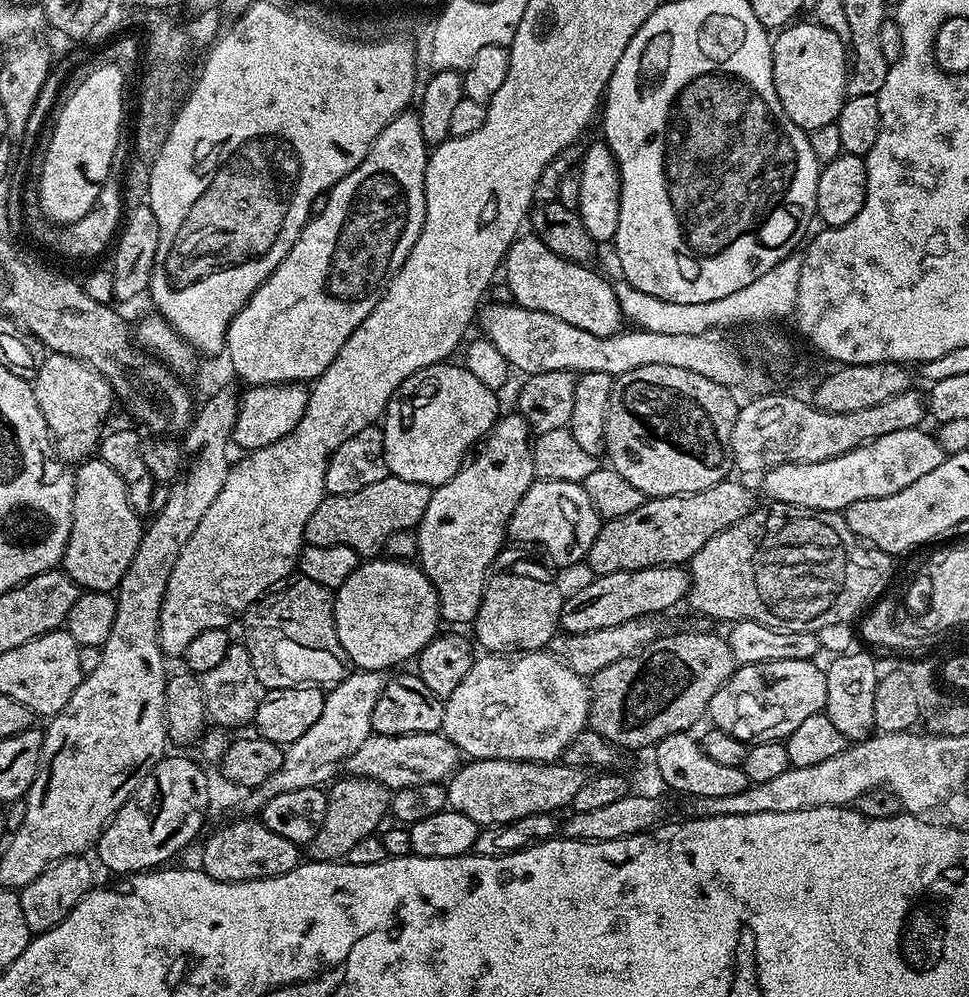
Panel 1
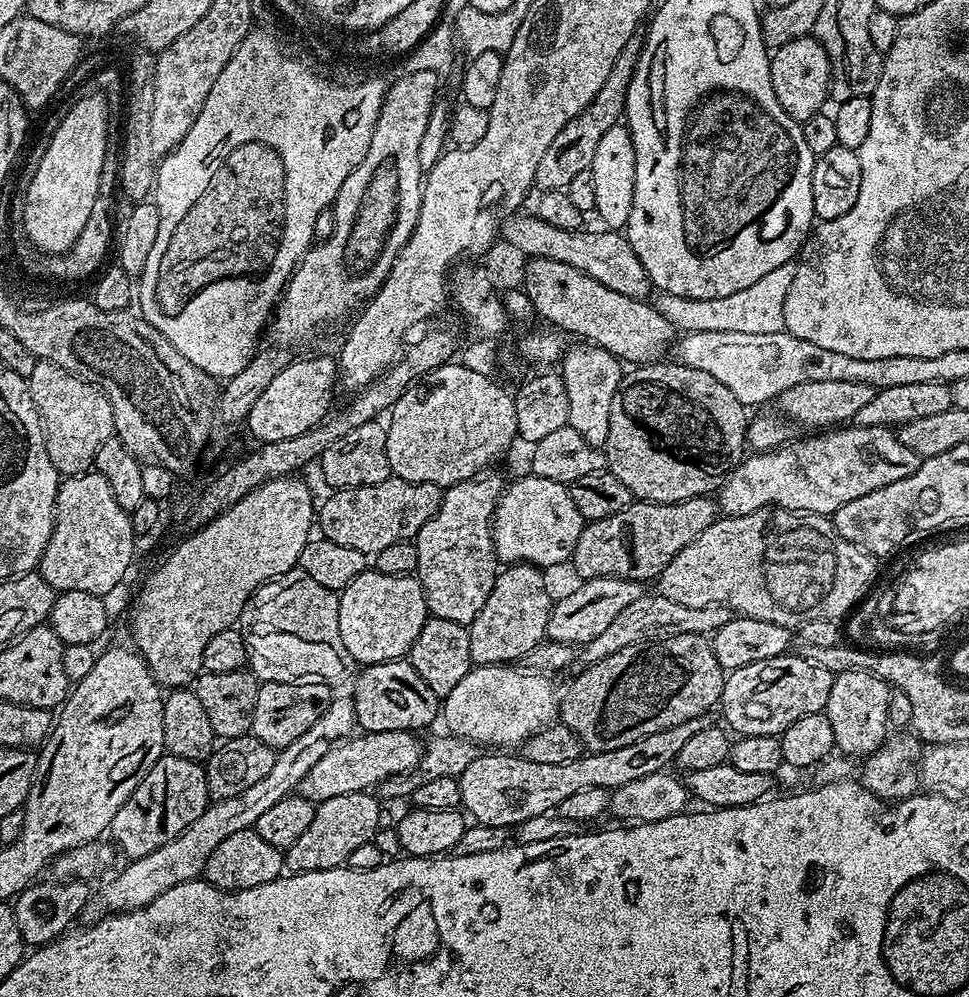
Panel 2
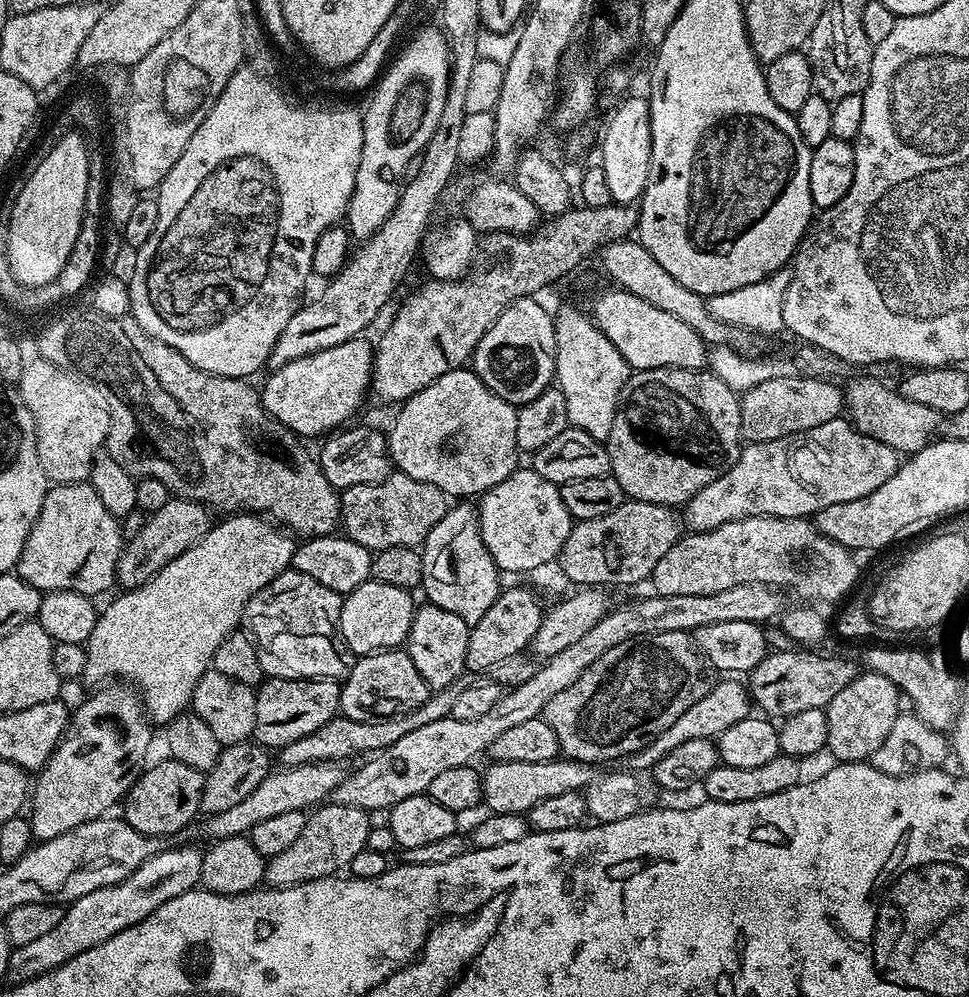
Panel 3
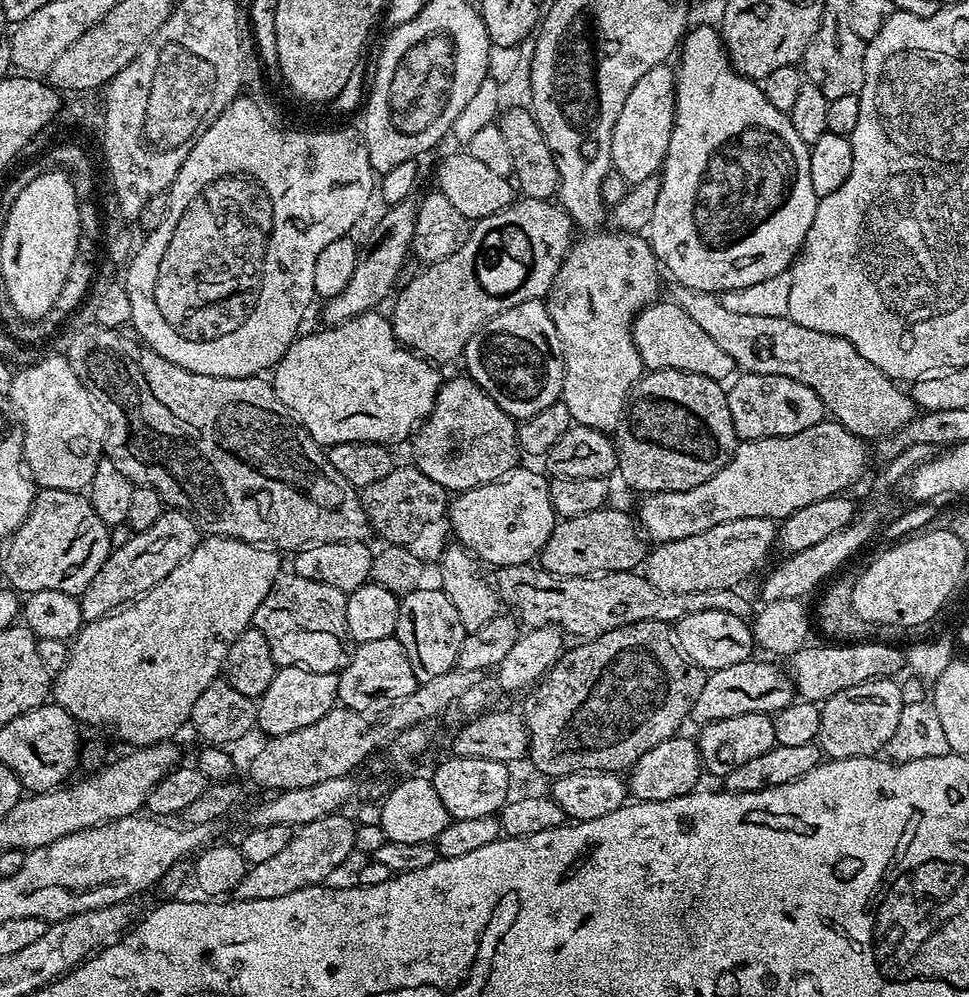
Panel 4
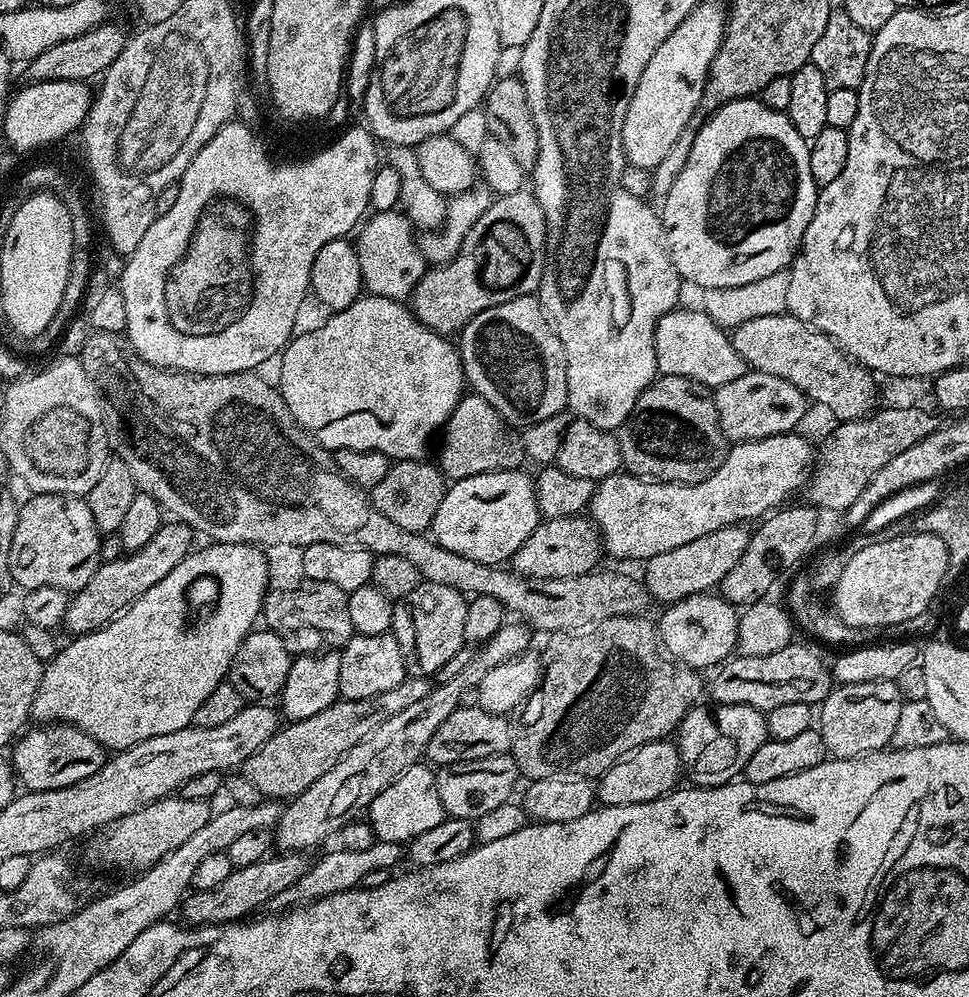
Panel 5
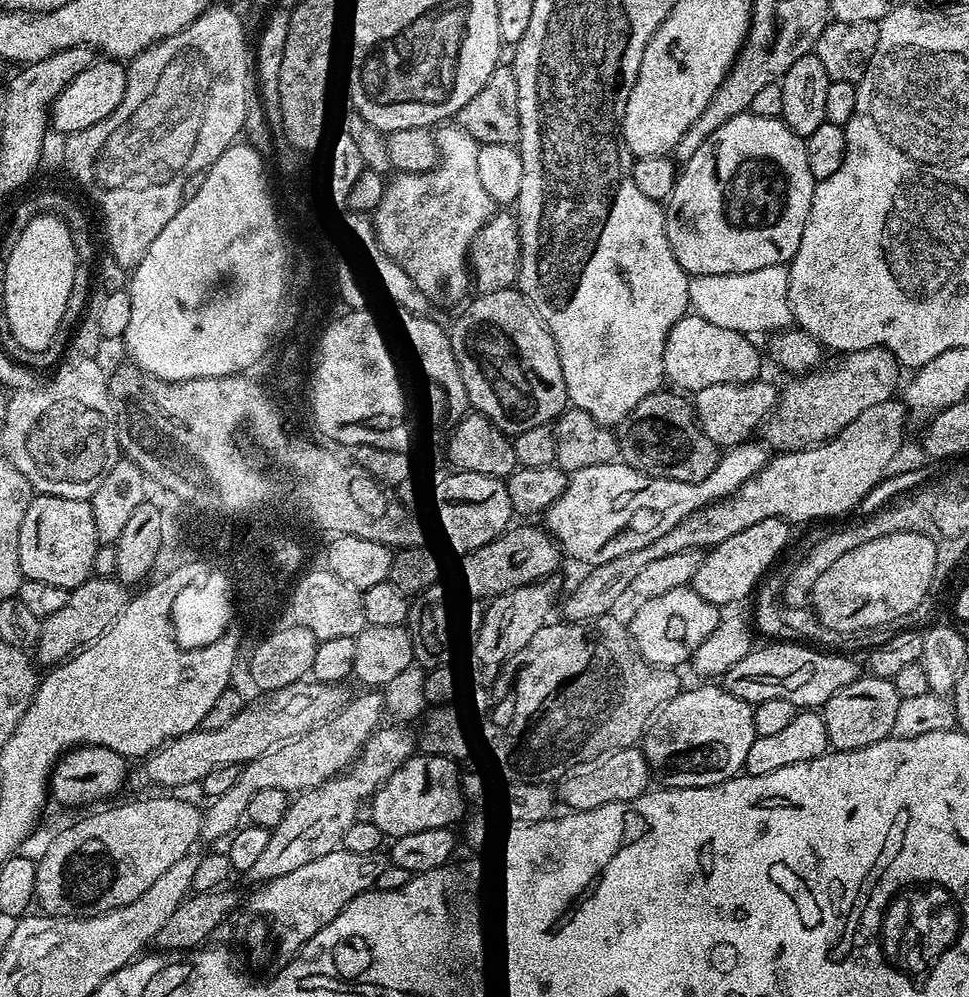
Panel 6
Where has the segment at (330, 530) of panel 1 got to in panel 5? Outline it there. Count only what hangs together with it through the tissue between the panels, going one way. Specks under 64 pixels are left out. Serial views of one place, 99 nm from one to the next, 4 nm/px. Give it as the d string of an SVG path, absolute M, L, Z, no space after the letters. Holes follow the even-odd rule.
M398 460L391 470L370 490L372 507L382 513L390 522L402 526L402 530L424 532L431 529L432 519L442 506L442 498L446 491L446 477L435 463L428 464L423 460Z

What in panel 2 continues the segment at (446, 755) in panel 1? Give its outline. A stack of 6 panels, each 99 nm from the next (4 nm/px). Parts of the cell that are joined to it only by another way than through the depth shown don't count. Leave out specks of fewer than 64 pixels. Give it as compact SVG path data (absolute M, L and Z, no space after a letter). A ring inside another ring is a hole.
M364 732L345 738L332 745L298 787L298 795L314 805L338 794L354 794L375 789L391 776L404 776L416 771L422 755L422 740L416 732ZM360 735L360 736L359 736Z

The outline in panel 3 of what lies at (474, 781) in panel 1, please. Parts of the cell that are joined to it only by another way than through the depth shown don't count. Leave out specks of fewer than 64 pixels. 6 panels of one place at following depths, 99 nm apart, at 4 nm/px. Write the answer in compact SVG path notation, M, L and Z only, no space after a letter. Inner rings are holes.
M717 679L711 690L702 698L698 698L698 702L694 702L694 706L690 706L690 710L682 714L682 718L677 718L670 727L662 730L662 734L658 734L649 744L642 746L637 752L627 757L627 767L633 772L651 770L656 767L659 760L666 758L666 754L670 754L670 750L682 746L682 742L690 742L694 738L703 740L718 738L726 730L730 730L734 722L745 720L750 715L750 692L745 685L743 688L736 680L739 679ZM557 758L550 762L492 762L482 772L482 800L489 813L526 814L546 798L579 792L588 787L594 775L593 765Z

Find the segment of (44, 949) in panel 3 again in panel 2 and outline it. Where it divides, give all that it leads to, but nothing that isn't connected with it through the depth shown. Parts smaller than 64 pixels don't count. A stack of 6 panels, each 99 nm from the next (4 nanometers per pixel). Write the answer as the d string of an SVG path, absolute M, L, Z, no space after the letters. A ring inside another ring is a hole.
M337 695L330 706L326 706L322 718L318 718L318 722L314 722L314 726L310 726L310 730L306 730L302 738L277 751L274 766L270 769L270 774L266 774L266 778L254 782L254 786L242 790L242 794L234 794L234 798L209 803L203 814L194 818L192 825L178 834L178 838L166 842L166 846L158 846L158 850L150 850L150 854L142 858L128 860L125 868L109 884L102 885L97 892L95 889L89 895L82 913L83 919L95 922L103 920L106 914L138 910L154 902L154 898L166 894L170 886L201 879L206 858L210 858L211 852L218 847L218 842L230 838L230 834L238 834L238 830L255 828L258 817L265 810L270 810L274 802L282 802L282 798L293 795L302 778L306 778L306 773L318 762L318 758L322 758L322 754L326 754L326 750L330 750L332 745L351 737L356 727L356 711L351 699L347 695Z

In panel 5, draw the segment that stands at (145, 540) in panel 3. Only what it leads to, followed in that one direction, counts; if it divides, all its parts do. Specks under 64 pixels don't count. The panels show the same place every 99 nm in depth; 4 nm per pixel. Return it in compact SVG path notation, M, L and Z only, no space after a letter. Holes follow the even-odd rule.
M164 522L150 542L146 542L140 551L124 554L116 561L101 563L96 573L69 599L68 609L64 615L63 627L72 631L73 637L85 636L87 632L106 626L115 616L125 612L135 600L150 586L162 582L178 562L188 557L193 551L193 532L187 525L179 522Z

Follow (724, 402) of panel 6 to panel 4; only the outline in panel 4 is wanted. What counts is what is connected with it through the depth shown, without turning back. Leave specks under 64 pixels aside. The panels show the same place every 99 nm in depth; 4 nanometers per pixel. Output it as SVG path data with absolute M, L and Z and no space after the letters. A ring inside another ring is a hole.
M744 372L740 377L738 376L731 381L732 388L730 384L727 393L730 418L741 441L798 434L802 430L810 430L810 426L825 419L826 409L822 398L818 398L818 394L810 390L810 386L802 386L802 382L794 382L794 378L753 372Z

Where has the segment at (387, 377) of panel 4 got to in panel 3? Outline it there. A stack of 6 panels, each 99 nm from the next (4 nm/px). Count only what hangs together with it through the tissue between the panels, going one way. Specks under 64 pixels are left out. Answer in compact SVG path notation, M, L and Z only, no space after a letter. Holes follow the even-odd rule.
M364 338L347 340L342 346L330 346L330 350L318 350L318 354L306 354L306 358L298 358L271 373L272 377L262 387L264 409L277 424L286 426L301 438L335 433L351 421L348 419L359 410L364 395L369 395L373 361L373 345L368 345Z

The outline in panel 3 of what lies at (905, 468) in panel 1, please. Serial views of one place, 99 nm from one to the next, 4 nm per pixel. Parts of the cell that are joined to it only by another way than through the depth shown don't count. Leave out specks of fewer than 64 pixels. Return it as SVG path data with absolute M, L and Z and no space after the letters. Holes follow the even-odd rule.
M841 418L831 420L830 422L822 422L822 426L814 426L805 432L795 432L789 436L774 438L770 442L749 443L747 446L741 447L740 457L734 462L734 466L730 466L730 470L726 470L726 474L722 474L722 478L714 478L714 482L710 482L710 486L702 486L702 490L698 490L698 494L694 494L694 498L690 498L688 503L683 505L682 524L689 533L693 533L709 532L726 522L745 520L751 516L812 518L815 517L817 512L826 510L826 506L834 506L838 502L854 502L854 498L866 498L866 494L874 494L874 490L878 490L878 486L882 486L882 482L888 481L895 474L901 463L901 457L890 446L886 446L886 442L878 442L878 438L870 438L866 434L862 434L858 431L855 424L849 422L847 419Z

